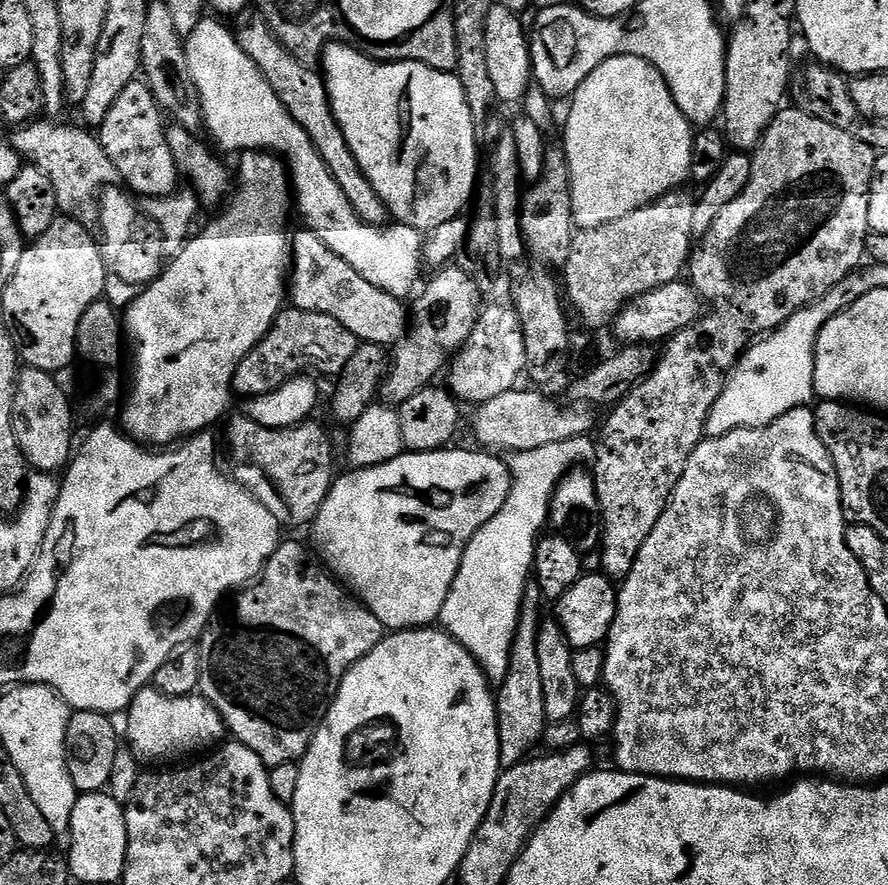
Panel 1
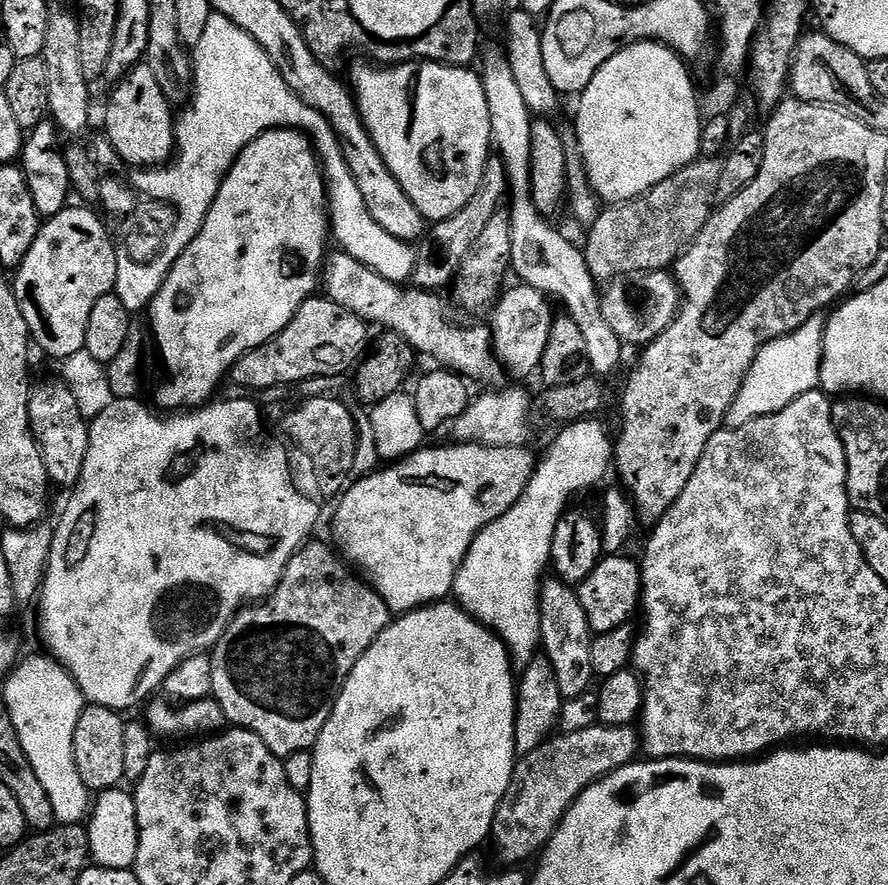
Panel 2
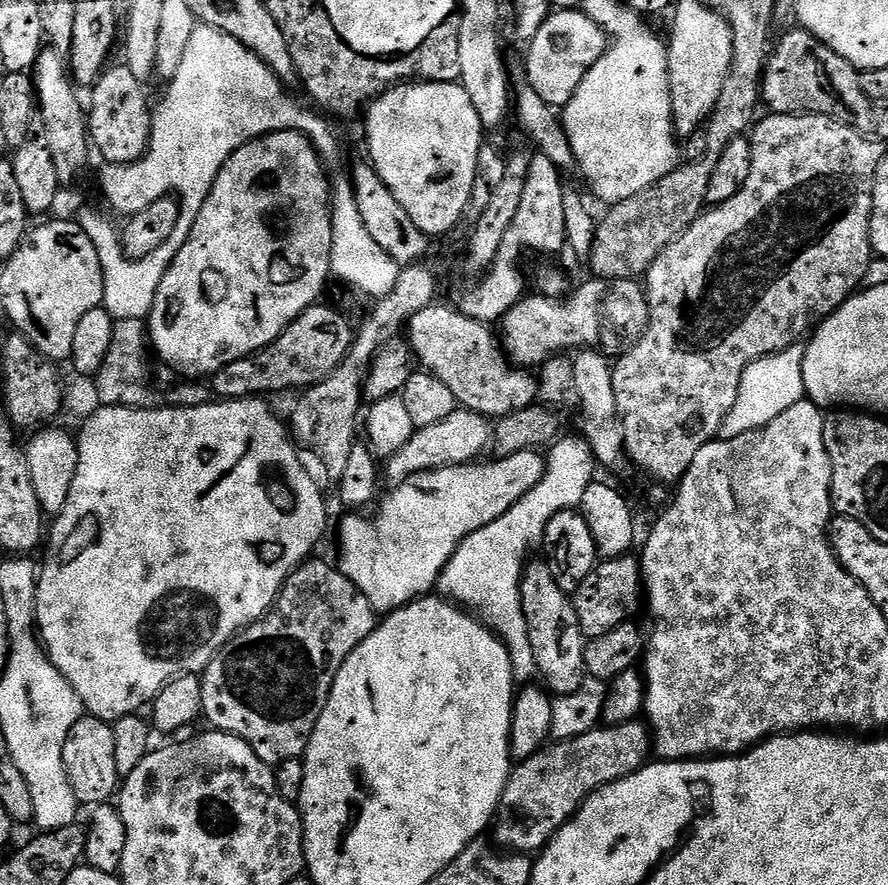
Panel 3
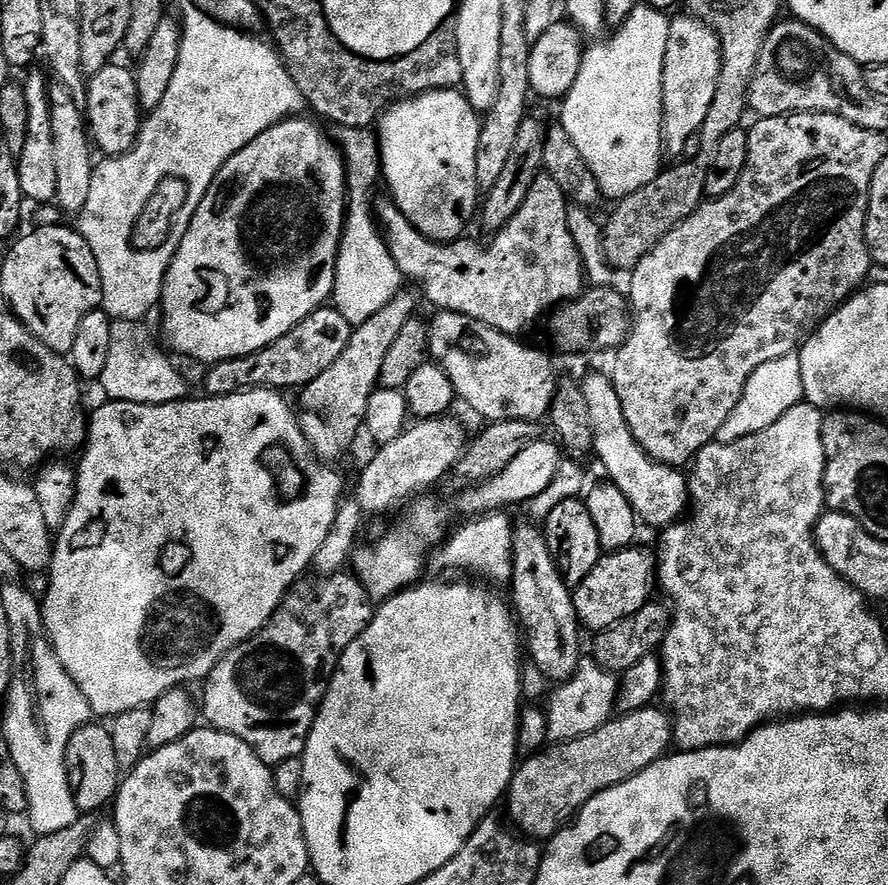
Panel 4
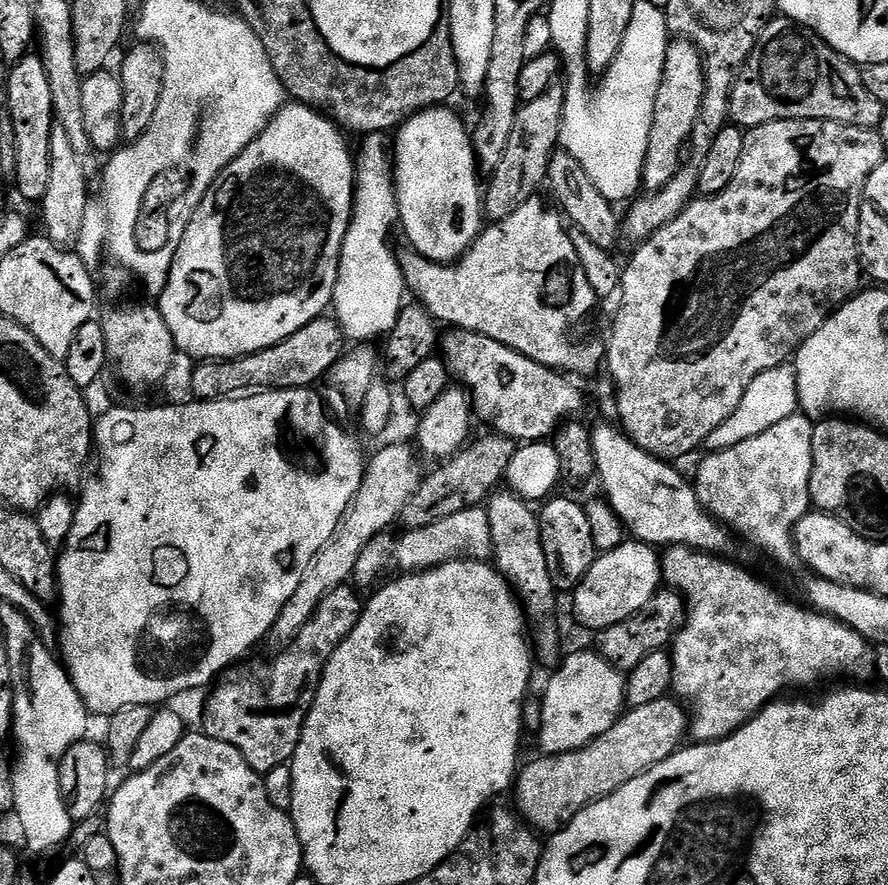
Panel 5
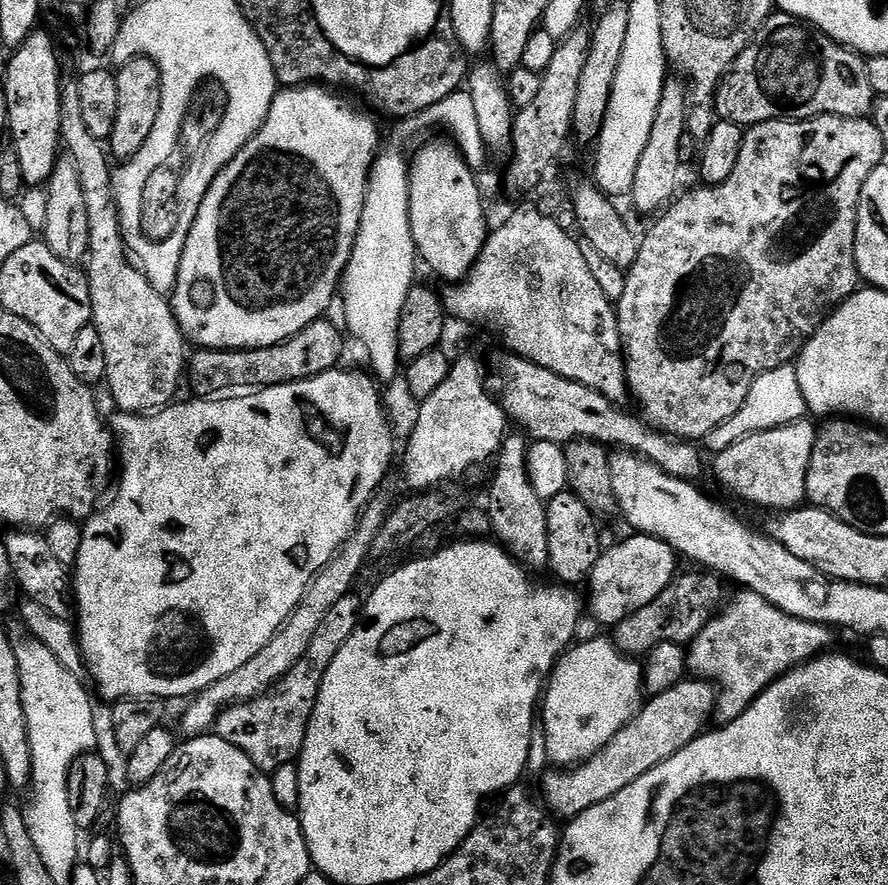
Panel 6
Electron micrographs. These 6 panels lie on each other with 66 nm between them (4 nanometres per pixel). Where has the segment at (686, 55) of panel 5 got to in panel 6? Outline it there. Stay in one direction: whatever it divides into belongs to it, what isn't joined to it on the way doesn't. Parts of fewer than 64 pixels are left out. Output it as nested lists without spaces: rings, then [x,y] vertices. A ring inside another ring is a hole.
[[[665,79],[660,105],[654,118],[654,126],[650,130],[650,138],[646,142],[646,150],[642,150],[642,158],[638,158],[638,170],[634,172],[634,186],[630,193],[630,201],[640,212],[656,212],[667,209],[676,199],[680,184],[680,147],[682,138],[688,130],[688,106],[690,92],[683,79]]]

